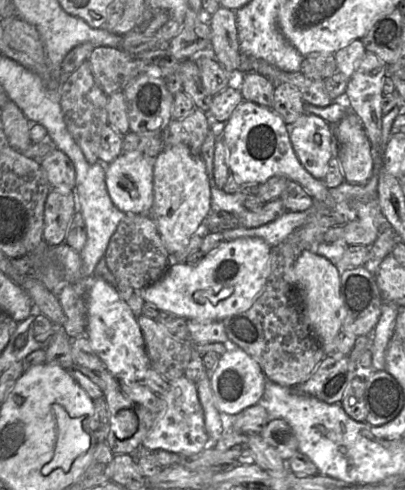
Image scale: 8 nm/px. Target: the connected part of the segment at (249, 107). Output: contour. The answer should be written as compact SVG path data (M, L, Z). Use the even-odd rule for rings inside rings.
M242 101L226 122L221 140L226 148L230 173L238 183L263 184L273 176L282 176L302 186L314 202L329 203L329 189L302 166L290 141L289 125L272 108Z

